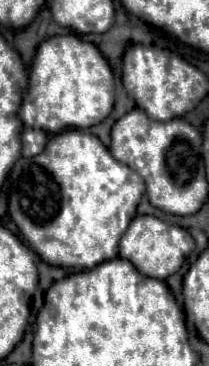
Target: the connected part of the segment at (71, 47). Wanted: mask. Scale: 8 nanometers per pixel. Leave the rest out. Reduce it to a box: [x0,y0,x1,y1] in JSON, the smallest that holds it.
[20,35,114,133]

